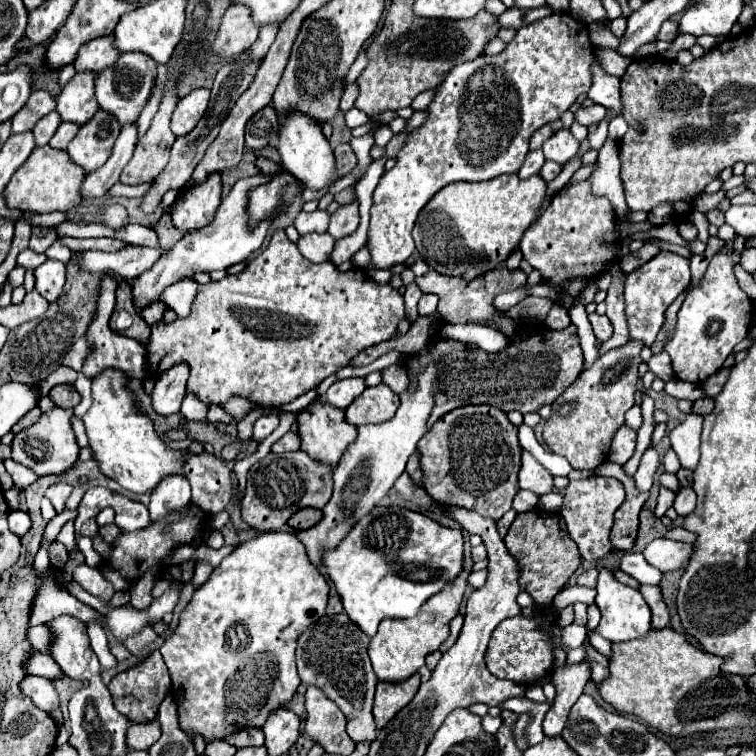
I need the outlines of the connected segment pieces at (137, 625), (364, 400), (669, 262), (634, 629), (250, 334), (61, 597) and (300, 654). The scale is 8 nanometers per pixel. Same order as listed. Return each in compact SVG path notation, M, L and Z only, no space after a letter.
M167 591L161 597L153 599L153 603L147 609L137 609L131 605L113 607L107 613L107 627L115 637L115 641L123 645L125 639L135 637L145 627L153 627L157 621L165 617L165 613L171 613L177 599L179 599L179 591Z
M367 387L347 409L345 419L351 425L365 425L365 423L383 423L389 421L395 411L399 409L399 397L387 387Z
M661 251L651 261L647 261L643 267L639 267L627 275L625 317L627 317L627 327L629 327L631 339L639 339L651 347L657 331L663 325L667 307L689 287L689 277L691 277L689 259L685 259L677 253L671 253L671 251Z
M601 567L599 579L597 579L597 599L595 599L599 611L601 611L601 623L597 633L609 639L611 643L623 643L633 641L639 637L645 637L651 631L651 609L645 603L643 595L637 589L631 589L623 583L619 583L611 569Z
M275 229L267 249L263 253L259 253L255 259L251 259L247 263L247 267L237 273L237 275L227 275L223 277L221 281L215 281L211 285L201 285L199 289L199 295L195 297L195 303L191 307L191 315L185 317L185 319L177 319L173 323L155 323L151 325L151 339L149 339L149 369L159 375L161 371L169 369L171 365L179 363L179 361L187 361L189 367L191 367L191 375L189 375L189 385L187 389L193 391L201 401L205 401L207 405L211 403L217 403L217 405L223 405L231 395L241 395L241 397L247 397L251 401L255 401L257 405L265 405L265 407L271 407L271 405L285 405L285 403L291 403L295 401L297 397L301 397L303 393L315 389L325 377L329 377L331 373L335 373L339 367L343 365L349 365L349 359L353 355L357 355L359 351L371 347L371 345L377 345L381 341L387 341L395 335L397 331L397 323L405 317L405 305L403 305L403 295L393 289L391 285L379 285L375 283L367 273L363 273L361 269L351 269L347 273L341 273L337 271L337 267L331 263L331 261L325 261L321 265L313 265L309 263L297 249L295 243L291 243L285 235L285 229Z
M47 547L39 549L33 563L33 573L35 573L35 583L37 583L37 593L31 605L29 627L43 625L49 619L65 615L65 613L81 619L83 623L89 621L89 617L93 617L93 609L89 605L77 601L73 595L69 595L67 589L57 589L55 567L49 561Z
M339 613L339 615L323 615L321 619L317 619L313 625L309 625L297 639L297 665L299 665L299 677L305 685L313 685L319 687L331 701L337 703L337 707L345 713L347 723L349 723L349 735L353 741L373 741L377 735L377 727L373 721L373 695L375 695L375 687L377 687L377 677L371 669L371 661L367 655L367 645L369 645L369 637L359 629L357 623L353 623L349 619L347 613Z

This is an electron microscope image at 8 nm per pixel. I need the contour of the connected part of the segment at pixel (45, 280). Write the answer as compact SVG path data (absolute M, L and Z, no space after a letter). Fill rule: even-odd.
M47 259L43 265L39 265L35 269L35 289L49 301L55 303L61 293L63 293L63 285L65 285L65 263L61 261L53 261Z

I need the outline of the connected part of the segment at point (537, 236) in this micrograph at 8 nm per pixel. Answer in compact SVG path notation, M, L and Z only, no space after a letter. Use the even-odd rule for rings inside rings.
M583 181L553 195L549 209L525 231L519 249L529 265L541 271L543 281L563 289L567 279L575 275L589 279L603 273L605 267L617 259L615 241L611 237L615 227L617 219L611 203L603 197L595 197L591 193L589 181ZM603 239L609 243L603 245Z

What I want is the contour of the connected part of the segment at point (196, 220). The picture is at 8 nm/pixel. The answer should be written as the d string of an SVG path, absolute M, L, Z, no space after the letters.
M209 175L209 179L197 185L183 187L175 199L175 205L171 207L173 225L183 231L203 227L213 219L219 203L221 203L219 175Z

